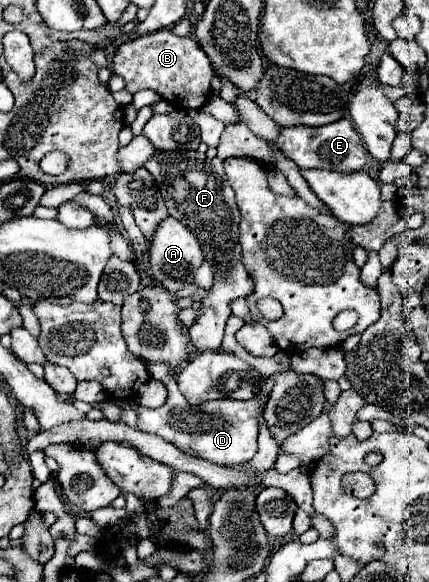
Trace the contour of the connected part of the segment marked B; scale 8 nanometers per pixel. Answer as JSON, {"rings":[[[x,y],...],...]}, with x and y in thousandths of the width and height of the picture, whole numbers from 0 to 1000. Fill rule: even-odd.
{"rings":[[[368,52],[280,76],[261,103],[261,124],[289,134],[298,158],[317,162],[322,155],[350,151],[387,168],[392,179],[424,182],[429,189],[457,189],[480,179],[490,165],[490,137],[499,131],[490,100],[471,89],[457,69],[443,62],[420,65],[396,52]]]}

